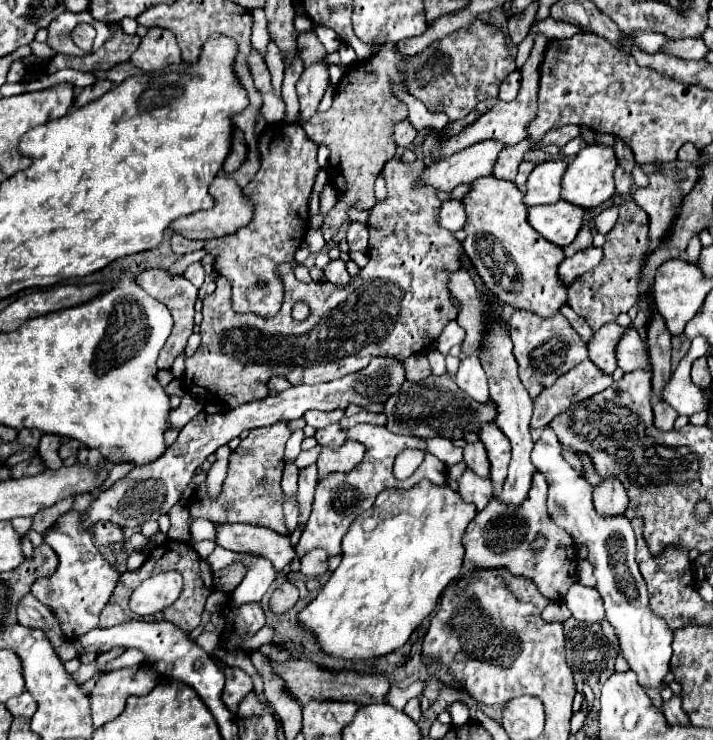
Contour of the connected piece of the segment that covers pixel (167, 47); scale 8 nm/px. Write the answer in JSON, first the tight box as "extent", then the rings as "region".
{"extent":[131,28,181,72],"region":[[[149,28],[147,36],[141,38],[139,48],[133,52],[131,62],[143,72],[161,72],[165,66],[181,62],[181,50],[169,30]]]}

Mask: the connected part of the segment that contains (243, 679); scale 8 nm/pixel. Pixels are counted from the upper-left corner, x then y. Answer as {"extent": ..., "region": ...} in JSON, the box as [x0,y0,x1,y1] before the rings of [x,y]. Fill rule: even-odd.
{"extent":[221,666,253,714],"region":[[[226,666],[224,674],[225,685],[221,698],[227,704],[227,708],[235,714],[239,704],[241,704],[241,700],[249,692],[253,692],[253,682],[251,682],[251,676],[240,668]]]}

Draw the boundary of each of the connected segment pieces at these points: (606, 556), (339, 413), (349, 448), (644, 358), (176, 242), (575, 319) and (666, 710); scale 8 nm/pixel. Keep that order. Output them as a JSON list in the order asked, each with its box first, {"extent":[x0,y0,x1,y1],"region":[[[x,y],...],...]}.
[{"extent":[531,426,673,688],"region":[[[547,426],[543,428],[541,438],[535,442],[531,454],[535,468],[541,474],[545,474],[545,480],[549,484],[549,498],[547,498],[549,516],[557,526],[565,528],[577,544],[585,544],[589,548],[591,564],[597,578],[597,590],[605,606],[605,618],[613,626],[619,638],[621,654],[637,675],[639,684],[643,688],[645,686],[661,688],[661,680],[669,672],[669,660],[673,654],[671,650],[673,632],[669,630],[669,626],[665,626],[665,620],[657,618],[657,614],[653,614],[649,608],[647,588],[635,562],[635,534],[631,522],[625,516],[603,518],[595,512],[591,500],[593,486],[585,482],[565,462],[561,450],[563,446],[559,444],[551,426]]]},{"extent":[303,410,345,430],"region":[[[313,410],[313,412],[307,412],[303,418],[307,420],[309,426],[313,426],[315,430],[321,430],[321,428],[325,428],[329,424],[339,422],[343,418],[343,412],[345,410],[331,410],[331,412],[317,412],[317,410]]]},{"extent":[317,442,365,478],"region":[[[347,442],[345,446],[341,446],[339,450],[329,450],[323,448],[319,460],[317,460],[317,468],[319,468],[319,478],[325,478],[325,474],[331,472],[349,472],[355,466],[359,466],[359,462],[363,460],[365,448],[359,442]]]},{"extent":[617,328,649,372],"region":[[[627,328],[621,340],[617,342],[617,364],[625,372],[633,372],[637,368],[643,368],[649,364],[649,356],[645,354],[645,346],[637,334],[635,328]]]},{"extent":[171,234,205,256],"region":[[[173,234],[171,236],[171,248],[175,254],[183,256],[183,254],[189,254],[189,252],[195,252],[195,250],[201,250],[205,246],[205,242],[193,242],[193,240],[187,240],[179,234]]]},{"extent":[559,304,593,342],"region":[[[565,304],[565,306],[561,306],[561,310],[559,310],[559,312],[561,312],[569,322],[571,322],[571,326],[575,328],[575,332],[583,338],[583,342],[587,342],[587,340],[593,336],[593,330],[589,328],[589,324],[587,324],[581,316],[577,316],[577,314],[567,306],[567,304]]]},{"extent":[663,692,689,724],"region":[[[677,692],[671,696],[671,700],[663,702],[663,714],[669,724],[685,724],[685,722],[689,724],[687,714],[681,710],[681,698]]]}]

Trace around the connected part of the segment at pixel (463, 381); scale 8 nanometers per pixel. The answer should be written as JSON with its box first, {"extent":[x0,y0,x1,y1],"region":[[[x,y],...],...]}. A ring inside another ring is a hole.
{"extent":[455,356,489,402],"region":[[[467,356],[465,360],[461,360],[459,372],[455,376],[457,386],[467,392],[475,402],[489,402],[489,384],[487,384],[487,376],[485,370],[479,362],[477,356]]]}

